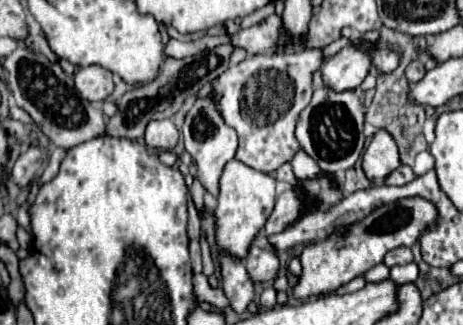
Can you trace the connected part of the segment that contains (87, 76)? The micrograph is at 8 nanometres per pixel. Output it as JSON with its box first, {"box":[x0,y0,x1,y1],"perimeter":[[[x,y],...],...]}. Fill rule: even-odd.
{"box":[74,66,114,102],"perimeter":[[[86,66],[80,68],[74,74],[74,82],[76,82],[76,90],[80,92],[80,96],[88,102],[102,102],[106,100],[112,90],[114,90],[114,82],[112,82],[112,72],[102,68],[102,66]]]}

